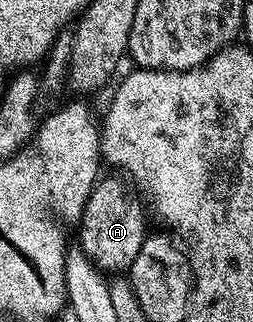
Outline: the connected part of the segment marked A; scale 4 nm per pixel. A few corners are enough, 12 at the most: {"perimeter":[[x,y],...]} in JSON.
{"perimeter":[[121,177],[94,183],[77,245],[103,275],[129,271],[148,234]]}

